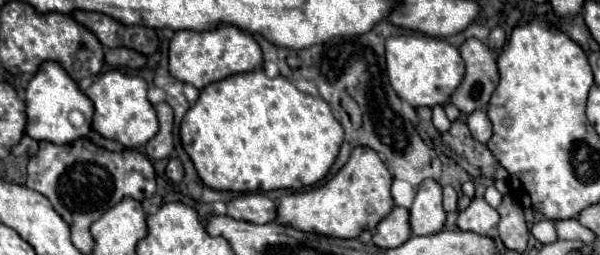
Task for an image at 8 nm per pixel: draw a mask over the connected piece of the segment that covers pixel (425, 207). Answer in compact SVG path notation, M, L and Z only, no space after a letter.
M426 179L424 183L420 183L416 199L410 207L412 235L432 235L444 227L446 213L442 209L440 191L442 187L432 179Z

